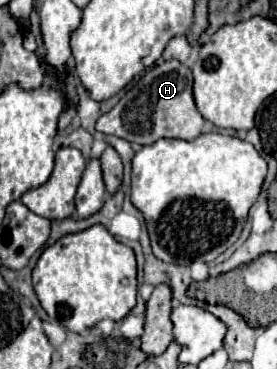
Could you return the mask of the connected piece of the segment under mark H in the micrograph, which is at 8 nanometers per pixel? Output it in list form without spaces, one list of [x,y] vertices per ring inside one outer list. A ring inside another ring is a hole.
[[[178,60],[156,64],[134,78],[118,104],[96,122],[96,130],[124,138],[134,146],[148,146],[160,138],[194,140],[202,134],[202,126],[204,118],[192,98],[192,72]]]

